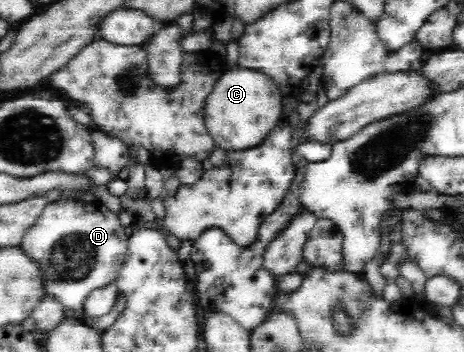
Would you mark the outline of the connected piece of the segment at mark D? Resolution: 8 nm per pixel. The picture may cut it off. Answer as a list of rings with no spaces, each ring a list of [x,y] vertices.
[[[61,198],[59,201],[47,203],[37,221],[23,231],[19,248],[21,251],[37,266],[41,272],[41,289],[43,295],[57,299],[63,306],[65,316],[81,317],[88,327],[95,329],[97,332],[105,333],[114,323],[115,316],[122,309],[122,301],[117,303],[117,307],[111,311],[111,315],[103,317],[93,317],[85,311],[84,303],[89,293],[113,283],[120,274],[125,256],[128,250],[129,236],[125,234],[124,227],[119,224],[119,217],[108,207],[103,207],[100,200],[94,199],[92,202],[83,200],[72,200],[70,198]]]

